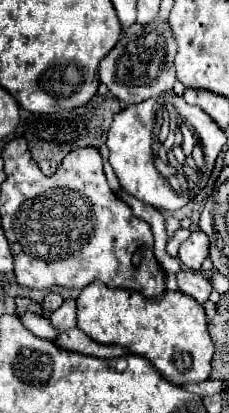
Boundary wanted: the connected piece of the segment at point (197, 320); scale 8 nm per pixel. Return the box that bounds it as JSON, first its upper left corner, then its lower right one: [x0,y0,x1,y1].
[77,282,213,384]

